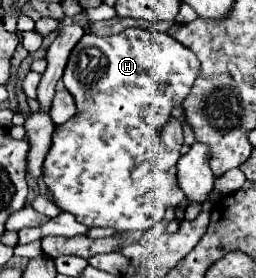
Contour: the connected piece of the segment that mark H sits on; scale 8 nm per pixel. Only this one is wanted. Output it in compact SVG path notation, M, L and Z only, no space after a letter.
M128 28L120 34L112 34L112 36L96 36L96 34L84 34L78 42L78 46L72 50L70 54L70 60L66 64L66 70L64 70L64 84L68 88L68 92L74 96L76 100L76 106L78 106L78 114L74 118L70 118L70 122L62 124L62 126L56 126L56 132L52 136L52 146L50 146L50 152L44 160L44 180L50 188L50 194L54 198L54 202L64 210L64 212L70 212L76 216L76 220L80 224L86 224L86 226L110 226L114 228L116 232L144 232L148 228L152 228L156 222L160 222L164 218L164 210L166 210L166 202L168 202L168 196L170 196L170 184L164 180L164 176L154 176L158 174L156 170L138 170L138 152L150 152L154 150L154 144L156 144L156 132L162 130L162 126L170 120L170 110L174 106L180 106L184 102L184 98L188 96L188 90L192 88L196 76L200 74L200 62L196 58L196 54L192 54L192 50L188 50L186 46L182 46L180 42L172 40L168 34L154 34L154 32L148 32L148 30L142 30L142 28Z

